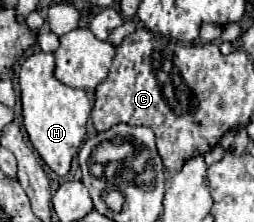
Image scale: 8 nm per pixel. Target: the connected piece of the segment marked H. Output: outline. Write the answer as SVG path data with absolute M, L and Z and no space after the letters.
M34 52L32 56L28 56L20 68L18 82L24 128L32 146L38 150L46 166L50 166L58 176L66 176L70 170L70 162L78 154L86 136L92 102L84 90L70 88L54 76L54 56L48 52Z

